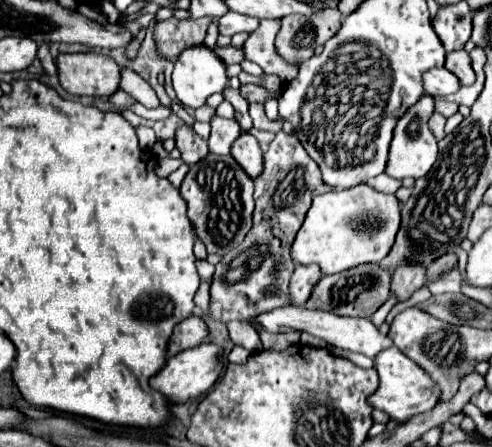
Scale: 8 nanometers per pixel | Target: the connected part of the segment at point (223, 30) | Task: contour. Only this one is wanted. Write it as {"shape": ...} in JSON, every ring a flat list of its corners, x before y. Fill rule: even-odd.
{"shape":[[228,11,226,15,220,17,218,21,218,31,220,35,234,35,234,33,240,33,240,31,248,31,252,33,254,29,258,27,258,19,256,17,250,17,250,15,240,15,236,11]]}

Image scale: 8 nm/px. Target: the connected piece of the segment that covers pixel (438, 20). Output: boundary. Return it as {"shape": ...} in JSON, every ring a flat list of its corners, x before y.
{"shape":[[466,1,444,5,432,19,432,27,446,51,464,49,472,33,472,9]]}

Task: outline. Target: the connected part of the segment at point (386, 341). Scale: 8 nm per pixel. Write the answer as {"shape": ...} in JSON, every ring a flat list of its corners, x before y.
{"shape":[[280,307,280,309,274,309,274,311,268,311,264,315,258,315,252,319,254,323,260,323,266,331,272,331,272,333,280,333,280,331,306,331,310,335,316,335,320,339,324,339,326,343,334,345,334,347,340,347,340,349,348,349,352,353,364,353,366,357,376,357,380,351,388,349,392,345,392,339,388,335,382,335,378,331,378,327,370,321,370,319,364,319,364,317,338,317,338,315,332,315,332,313,326,313,326,311,312,311,312,309,306,309,306,307]]}

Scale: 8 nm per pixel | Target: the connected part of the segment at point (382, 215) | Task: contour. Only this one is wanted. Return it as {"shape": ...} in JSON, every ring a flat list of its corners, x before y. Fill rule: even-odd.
{"shape":[[368,185,316,195,304,225,292,243,292,261,300,265,316,263,322,275,342,273,362,263,380,263,394,245,400,227,400,201]]}

